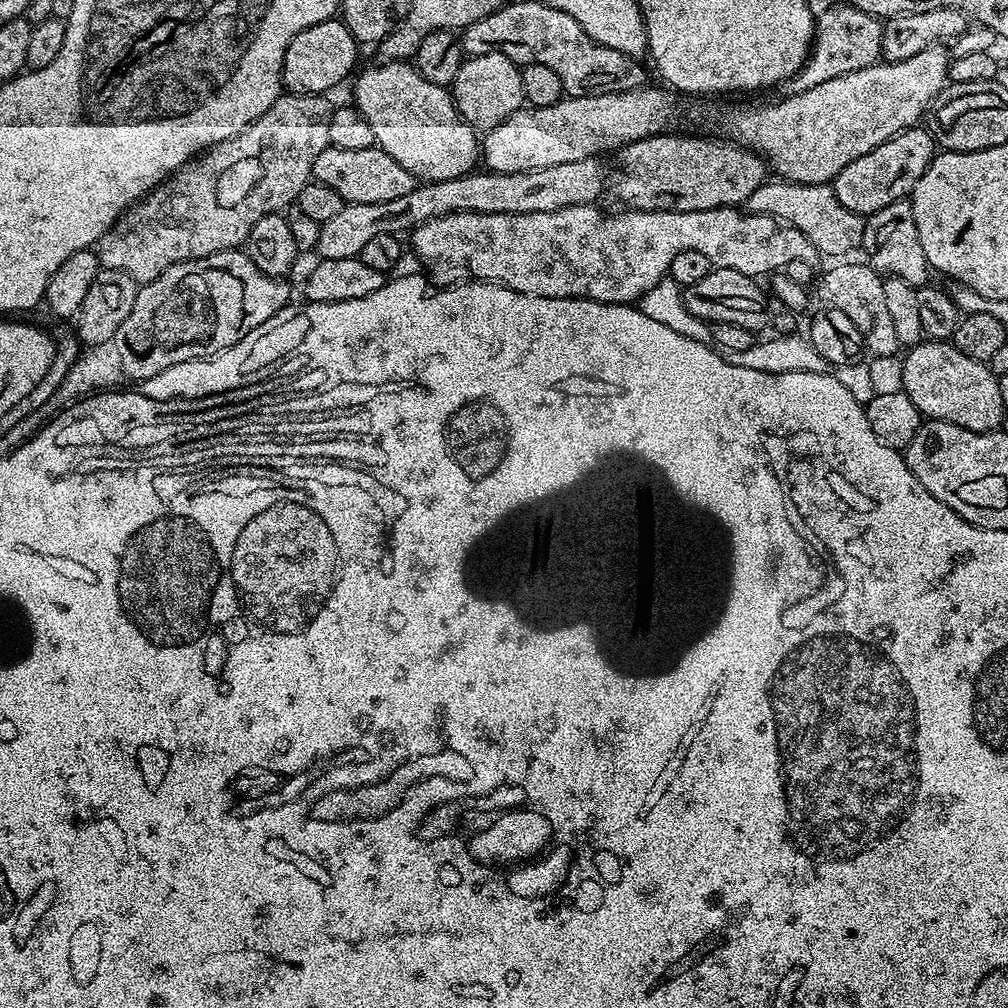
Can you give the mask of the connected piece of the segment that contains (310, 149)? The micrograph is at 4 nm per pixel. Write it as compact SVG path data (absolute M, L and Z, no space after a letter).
M282 94L274 102L274 106L270 106L270 110L266 110L266 114L262 114L251 124L246 126L246 130L242 130L236 136L230 137L226 142L218 142L213 148L209 148L197 155L195 158L182 165L177 172L173 172L168 179L164 180L158 187L152 189L148 195L137 200L131 208L127 210L113 222L112 228L106 230L106 234L102 234L102 238L95 245L94 251L100 257L103 267L113 268L114 270L122 270L126 274L130 274L130 278L134 278L141 285L149 284L154 278L158 278L170 266L182 263L183 260L197 260L203 256L209 256L215 252L223 252L225 250L236 250L247 241L250 230L254 230L254 222L258 222L258 218L262 218L271 212L280 212L289 206L295 205L298 194L313 179L312 167L315 158L329 146L330 138L330 118L334 107L333 101L328 101L327 95L319 96L301 96L299 94Z

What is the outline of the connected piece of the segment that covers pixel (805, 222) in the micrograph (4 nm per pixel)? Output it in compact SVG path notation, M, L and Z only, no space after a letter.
M776 178L758 186L758 190L754 190L754 194L748 200L746 208L747 211L755 212L757 216L774 216L786 224L793 224L798 230L802 230L802 234L806 234L808 243L821 257L847 257L844 256L847 252L854 251L866 240L865 217L846 210L846 206L838 202L831 183L793 184L783 178Z

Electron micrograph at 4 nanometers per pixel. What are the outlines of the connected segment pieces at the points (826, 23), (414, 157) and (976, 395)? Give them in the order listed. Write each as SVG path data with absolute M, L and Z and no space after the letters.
M844 2L841 8L828 8L816 16L816 35L812 38L812 51L808 60L799 72L792 77L792 92L810 90L810 86L818 86L822 82L830 82L830 78L838 78L838 74L850 74L850 70L862 70L881 59L883 27L875 16Z
M379 62L373 68L368 68L360 77L357 75L356 80L356 100L354 107L362 114L362 118L366 118L366 122L370 122L370 130L374 130L374 138L380 149L394 158L398 165L408 170L410 174L416 176L417 181L431 182L433 180L449 180L450 178L458 178L465 176L467 172L473 171L477 167L478 159L482 150L481 141L478 139L477 129L471 128L469 124L464 123L460 118L460 113L456 110L456 103L452 101L452 94L448 88L442 86L434 86L434 82L426 82L426 78L422 78L422 74L416 72L415 67L408 62Z
M927 338L919 344L911 345L903 353L902 361L903 392L910 398L910 402L914 402L914 406L918 406L921 417L950 422L971 432L995 432L1003 425L1000 423L1004 420L1006 406L1002 402L1000 382L985 361L966 358L966 354L962 354L962 350L955 348L951 342Z

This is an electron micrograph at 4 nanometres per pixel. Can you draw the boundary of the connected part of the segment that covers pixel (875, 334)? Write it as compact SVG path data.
M836 262L833 268L828 268L824 273L819 273L820 296L823 303L834 310L842 310L842 314L850 317L850 322L858 329L858 334L862 334L862 342L865 349L873 357L896 356L901 351L902 346L898 342L898 333L894 331L894 318L890 315L890 310L886 306L886 290L884 289L885 277L873 270L871 263L864 264L844 264L848 262Z

